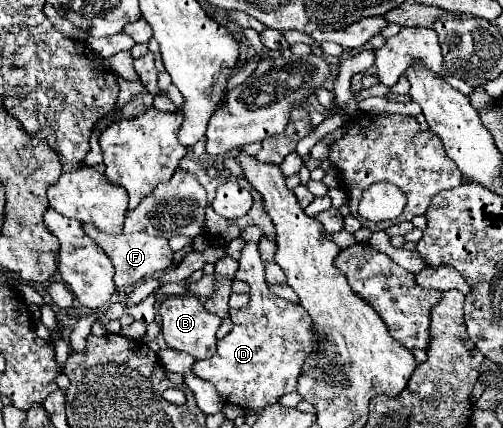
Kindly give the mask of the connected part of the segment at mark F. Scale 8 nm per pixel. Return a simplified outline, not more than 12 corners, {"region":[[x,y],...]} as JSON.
{"region":[[83,230],[105,250],[119,290],[173,264],[167,238]]}

